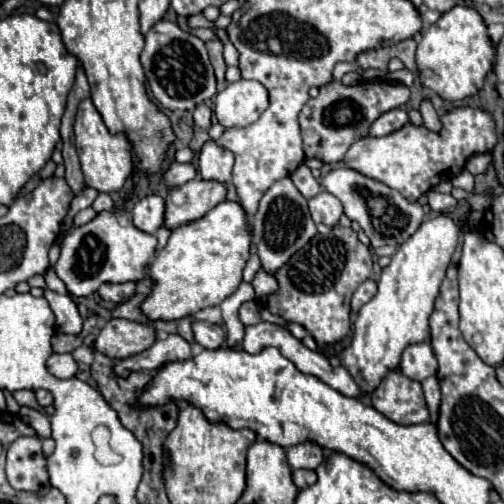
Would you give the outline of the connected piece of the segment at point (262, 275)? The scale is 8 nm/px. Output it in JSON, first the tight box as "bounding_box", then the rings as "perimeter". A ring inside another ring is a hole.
{"bounding_box":[252,267,278,301],"perimeter":[[[260,267],[258,273],[254,275],[252,285],[254,285],[254,289],[256,289],[256,297],[258,297],[260,301],[264,301],[270,293],[274,293],[274,291],[278,289],[276,279],[274,279],[270,273],[266,273],[262,267]]]}

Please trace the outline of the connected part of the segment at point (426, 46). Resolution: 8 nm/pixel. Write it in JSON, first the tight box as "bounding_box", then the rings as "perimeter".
{"bounding_box":[416,5,494,101],"perimeter":[[[456,5],[450,11],[446,11],[436,25],[432,25],[418,43],[416,51],[416,63],[420,69],[420,79],[424,87],[436,91],[442,99],[458,101],[470,95],[476,95],[492,69],[494,63],[494,51],[492,51],[492,39],[488,35],[488,27],[480,13],[466,5]]]}

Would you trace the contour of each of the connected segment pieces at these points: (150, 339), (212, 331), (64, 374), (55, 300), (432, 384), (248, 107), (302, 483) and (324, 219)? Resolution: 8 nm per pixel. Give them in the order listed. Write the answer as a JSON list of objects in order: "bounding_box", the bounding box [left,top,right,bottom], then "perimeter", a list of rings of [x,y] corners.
[{"bounding_box":[94,319,154,359],"perimeter":[[[110,319],[98,331],[94,349],[110,359],[126,359],[146,351],[154,341],[154,331],[148,325],[126,319]]]},{"bounding_box":[192,321,226,349],"perimeter":[[[196,321],[192,329],[194,329],[196,343],[200,343],[204,349],[220,349],[226,343],[226,331],[222,325],[208,323],[208,321]]]},{"bounding_box":[46,353,78,379],"perimeter":[[[52,353],[46,361],[46,367],[58,379],[70,379],[78,371],[78,363],[70,353]]]},{"bounding_box":[44,289,82,335],"perimeter":[[[44,289],[44,299],[50,303],[56,315],[56,325],[62,333],[76,335],[82,329],[82,317],[78,313],[76,303],[70,299],[70,295],[62,295],[62,293]]]},{"bounding_box":[422,375,441,424],"perimeter":[[[435,375],[426,378],[422,383],[422,389],[429,410],[429,422],[435,424],[439,417],[439,407],[441,402],[441,391],[439,381]]]},{"bounding_box":[214,79,268,127],"perimeter":[[[240,79],[216,95],[214,115],[220,125],[248,127],[268,107],[268,93],[258,81]]]},{"bounding_box":[292,469,316,489],"perimeter":[[[296,469],[296,471],[292,471],[292,479],[294,479],[294,485],[298,489],[304,489],[304,487],[308,487],[308,485],[312,485],[316,481],[316,473],[306,471],[306,469]]]},{"bounding_box":[308,191,342,227],"perimeter":[[[322,191],[316,197],[312,197],[308,201],[308,207],[310,207],[314,223],[324,223],[328,227],[336,225],[338,219],[340,219],[340,215],[342,215],[342,203],[340,203],[340,199],[334,197],[328,191]]]}]

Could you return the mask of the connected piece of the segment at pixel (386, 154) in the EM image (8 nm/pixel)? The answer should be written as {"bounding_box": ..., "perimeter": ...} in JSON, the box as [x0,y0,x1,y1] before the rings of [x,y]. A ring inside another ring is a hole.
{"bounding_box":[344,107,498,201],"perimeter":[[[456,107],[446,111],[440,117],[440,123],[442,131],[430,131],[424,125],[406,123],[402,129],[384,137],[362,137],[350,145],[344,155],[344,165],[386,183],[410,201],[418,201],[428,189],[436,187],[440,181],[448,181],[450,171],[452,177],[456,177],[464,171],[464,165],[472,155],[492,151],[498,141],[494,117],[490,117],[486,109]]]}

